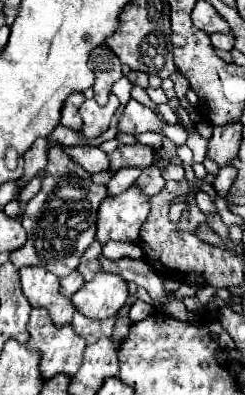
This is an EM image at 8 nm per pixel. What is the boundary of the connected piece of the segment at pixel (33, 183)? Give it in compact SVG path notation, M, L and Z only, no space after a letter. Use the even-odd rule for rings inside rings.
M39 176L30 180L20 193L20 216L23 214L27 202L35 196L41 188L41 180Z

